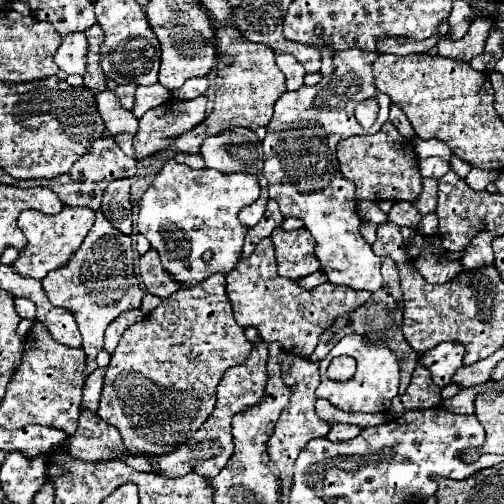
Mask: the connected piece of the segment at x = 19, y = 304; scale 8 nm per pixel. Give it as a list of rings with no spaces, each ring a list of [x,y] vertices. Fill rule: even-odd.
[[[16,299],[14,305],[16,305],[16,311],[18,311],[18,315],[20,315],[22,319],[34,319],[34,317],[36,317],[36,315],[34,315],[36,305],[34,305],[30,299]]]

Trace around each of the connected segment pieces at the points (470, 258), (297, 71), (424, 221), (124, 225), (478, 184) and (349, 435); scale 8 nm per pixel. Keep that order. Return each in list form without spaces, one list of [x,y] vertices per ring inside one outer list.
[[[488,231],[476,233],[476,239],[472,239],[472,243],[464,249],[462,265],[466,271],[494,263],[494,253],[490,243],[492,243],[492,235],[488,235]]]
[[[278,55],[276,57],[276,63],[280,67],[280,71],[286,75],[286,85],[290,91],[294,89],[300,89],[300,85],[304,83],[304,77],[306,77],[306,71],[304,71],[304,65],[294,59],[292,55]]]
[[[434,213],[422,215],[422,219],[418,223],[418,233],[422,233],[422,235],[438,235],[438,219],[436,219]]]
[[[114,179],[108,183],[102,197],[102,213],[122,233],[132,233],[132,203],[130,203],[130,181]]]
[[[472,169],[466,177],[466,183],[476,189],[476,191],[482,191],[486,189],[488,183],[492,183],[494,179],[498,177],[498,171],[484,171],[484,169]]]
[[[336,423],[332,425],[330,433],[326,437],[330,437],[330,441],[350,441],[360,433],[358,425],[344,425],[344,423]]]

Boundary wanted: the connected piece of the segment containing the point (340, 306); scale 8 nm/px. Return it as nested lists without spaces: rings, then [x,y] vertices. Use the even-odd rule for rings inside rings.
[[[262,239],[250,257],[242,257],[240,263],[226,275],[226,293],[234,309],[238,325],[254,325],[266,343],[278,341],[284,349],[296,351],[298,355],[312,355],[320,335],[334,323],[334,319],[358,309],[368,301],[368,291],[356,291],[352,287],[340,287],[322,283],[312,291],[300,289],[296,281],[282,279],[276,271],[272,239]],[[262,269],[262,271],[252,271]]]

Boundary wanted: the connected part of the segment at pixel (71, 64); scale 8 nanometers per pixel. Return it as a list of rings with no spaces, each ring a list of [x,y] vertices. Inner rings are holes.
[[[72,33],[72,35],[62,35],[60,47],[56,49],[56,65],[64,71],[64,73],[78,73],[84,75],[86,71],[86,51],[88,51],[88,43],[86,43],[86,35],[84,33]]]

